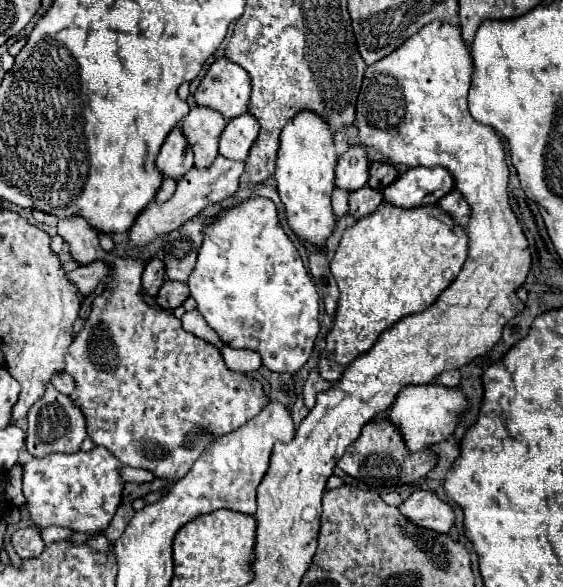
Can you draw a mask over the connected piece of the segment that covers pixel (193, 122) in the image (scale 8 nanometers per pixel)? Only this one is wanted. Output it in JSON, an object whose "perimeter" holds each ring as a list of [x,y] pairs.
{"perimeter":[[[195,106],[191,112],[183,118],[183,134],[187,136],[193,154],[195,154],[195,166],[207,168],[217,158],[217,142],[225,128],[225,118],[219,116],[219,112],[209,110],[205,106]]]}

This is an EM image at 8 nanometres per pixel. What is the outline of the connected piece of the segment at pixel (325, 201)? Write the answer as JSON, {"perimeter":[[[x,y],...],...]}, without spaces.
{"perimeter":[[[301,112],[297,118],[289,120],[281,134],[281,148],[277,154],[275,180],[281,202],[285,204],[289,228],[309,246],[325,248],[327,238],[335,230],[337,216],[331,208],[331,192],[335,188],[335,164],[337,152],[333,146],[333,132],[327,128],[321,116],[315,112]]]}

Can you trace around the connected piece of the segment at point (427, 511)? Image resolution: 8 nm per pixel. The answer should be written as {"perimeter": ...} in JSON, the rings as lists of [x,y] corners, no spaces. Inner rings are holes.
{"perimeter":[[[415,490],[401,506],[399,510],[411,518],[411,522],[431,528],[435,532],[449,532],[455,522],[453,508],[443,502],[435,492],[431,490]]]}

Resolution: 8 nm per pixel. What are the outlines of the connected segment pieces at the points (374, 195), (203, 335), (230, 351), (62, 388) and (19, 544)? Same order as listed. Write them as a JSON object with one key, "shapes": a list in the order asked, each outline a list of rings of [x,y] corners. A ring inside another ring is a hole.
{"shapes":[[[[363,186],[349,194],[349,214],[353,218],[361,218],[365,214],[375,212],[375,208],[383,202],[383,192],[377,188]]],[[[197,310],[185,312],[183,318],[181,318],[181,322],[183,322],[183,330],[195,334],[197,338],[201,338],[201,340],[205,340],[209,344],[215,344],[217,348],[223,346],[221,340],[219,340],[219,336],[215,336],[215,330],[205,322],[205,318]]],[[[223,346],[221,356],[227,368],[237,372],[251,373],[261,366],[261,357],[251,350],[235,350],[231,346]]],[[[67,372],[55,374],[51,382],[53,382],[53,386],[55,386],[61,394],[67,394],[67,396],[69,396],[69,392],[73,392],[73,388],[75,388],[75,382],[71,380],[71,376],[67,376]]],[[[27,526],[27,528],[17,528],[11,536],[11,544],[15,546],[17,554],[27,560],[27,558],[35,558],[39,556],[39,552],[43,552],[45,544],[41,538],[41,528],[37,526]]]]}

